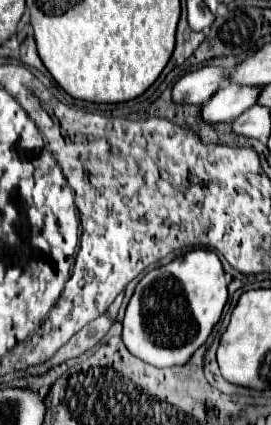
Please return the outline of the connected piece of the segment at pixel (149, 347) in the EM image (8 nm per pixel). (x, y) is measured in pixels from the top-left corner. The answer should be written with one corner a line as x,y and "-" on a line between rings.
188,251
168,265
156,267
138,283
124,315
122,341
138,359
154,367
186,363
208,339
228,301
224,269
214,251

